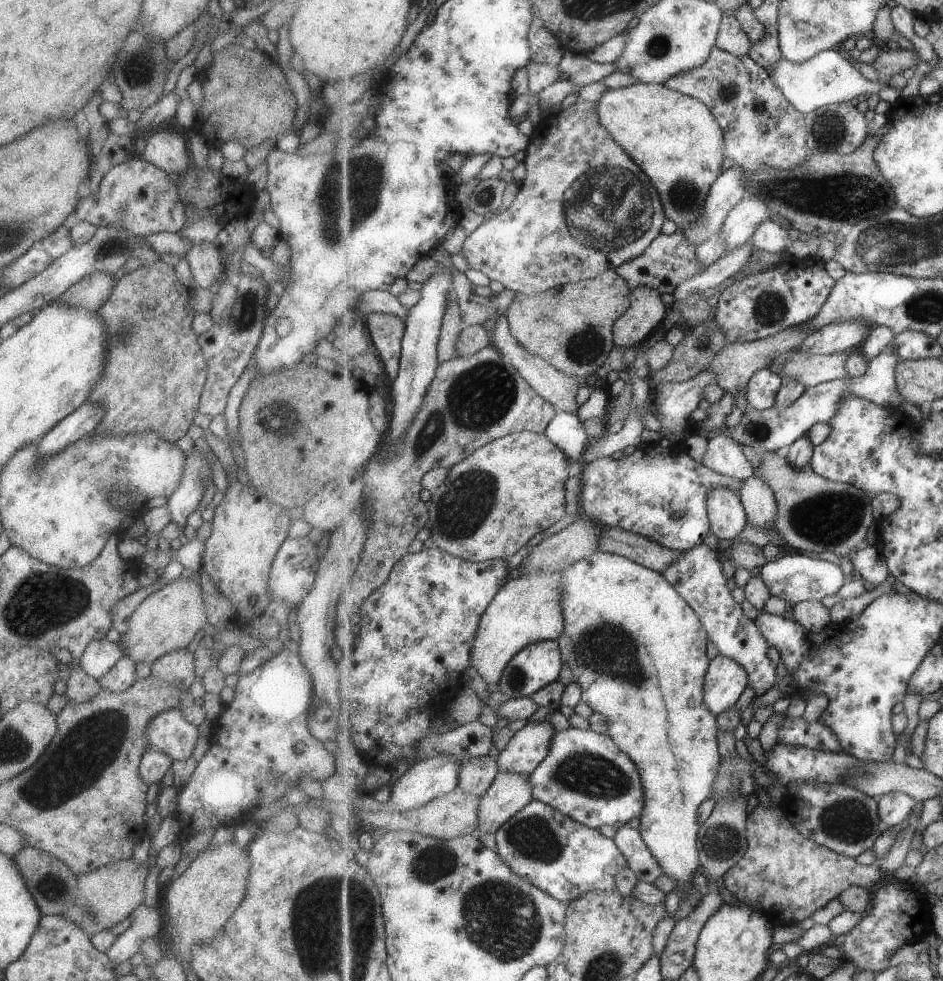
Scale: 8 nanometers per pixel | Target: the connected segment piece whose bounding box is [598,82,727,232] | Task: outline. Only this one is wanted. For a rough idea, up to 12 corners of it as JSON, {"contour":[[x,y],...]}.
{"contour":[[665,83],[604,93],[602,124],[684,232],[725,173],[727,132]]}

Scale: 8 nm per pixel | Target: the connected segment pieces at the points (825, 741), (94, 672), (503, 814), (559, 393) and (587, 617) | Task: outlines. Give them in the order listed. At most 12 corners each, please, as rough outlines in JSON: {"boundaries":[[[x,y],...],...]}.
{"boundaries":[[[787,716],[779,743],[846,751],[838,735],[820,721]],[[90,642],[78,662],[102,678],[124,656],[118,643]],[[501,770],[482,797],[479,832],[497,834],[536,800],[530,773]],[[500,318],[493,344],[559,412],[580,414],[587,380],[528,351]],[[660,571],[563,572],[563,659],[686,889],[721,771],[709,630]]]}

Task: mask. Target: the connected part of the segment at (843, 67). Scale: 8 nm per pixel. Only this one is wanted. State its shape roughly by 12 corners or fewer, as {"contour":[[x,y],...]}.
{"contour":[[841,49],[769,71],[808,114],[868,92]]}

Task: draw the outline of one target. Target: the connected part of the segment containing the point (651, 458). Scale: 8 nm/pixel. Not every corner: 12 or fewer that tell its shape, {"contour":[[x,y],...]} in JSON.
{"contour":[[644,446],[589,463],[580,509],[686,552],[746,482]]}

